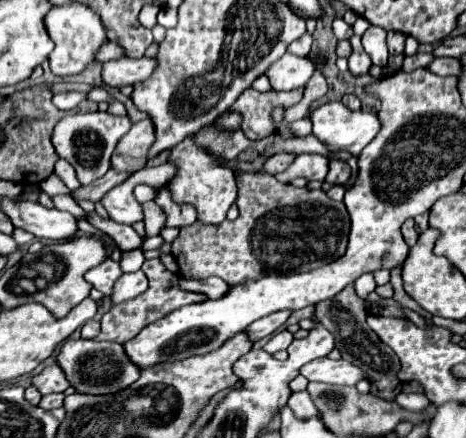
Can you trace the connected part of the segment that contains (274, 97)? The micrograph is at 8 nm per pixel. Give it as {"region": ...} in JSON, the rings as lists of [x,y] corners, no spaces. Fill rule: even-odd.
{"region":[[[245,89],[241,97],[233,103],[233,111],[241,111],[241,129],[247,139],[259,141],[275,133],[273,129],[273,117],[271,111],[281,105],[283,109],[299,103],[303,97],[303,89],[293,89],[293,91],[269,91],[269,93],[259,93],[255,89]]]}

